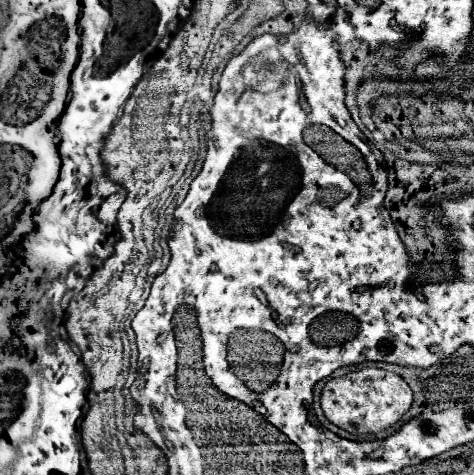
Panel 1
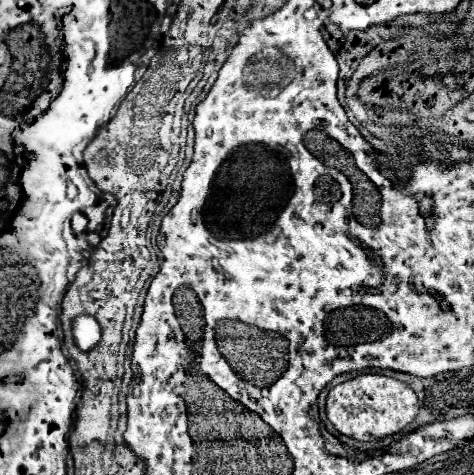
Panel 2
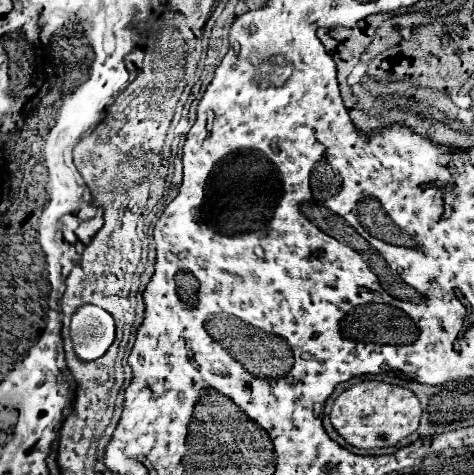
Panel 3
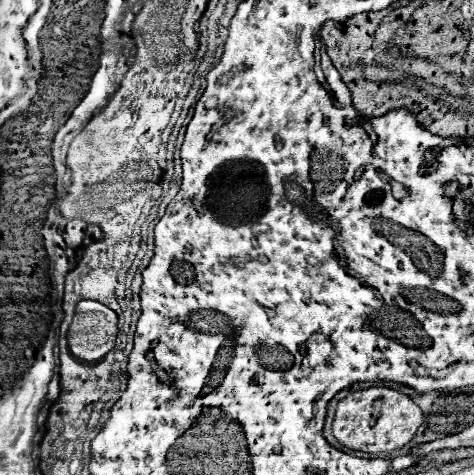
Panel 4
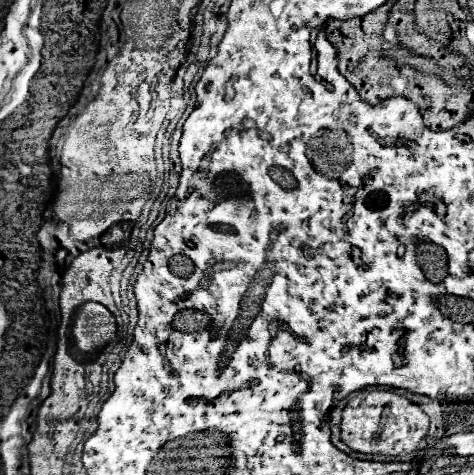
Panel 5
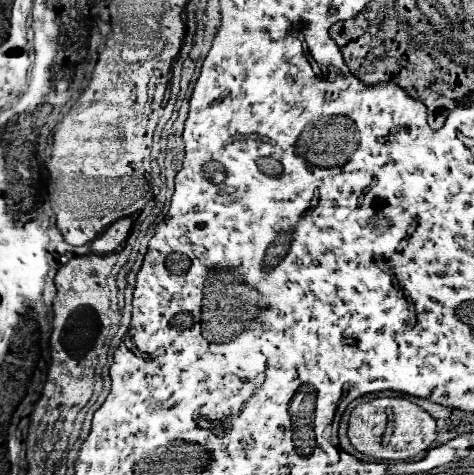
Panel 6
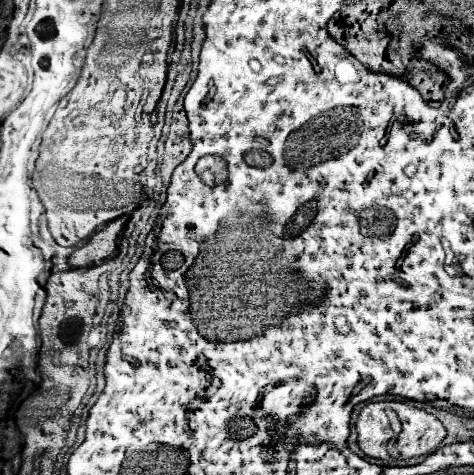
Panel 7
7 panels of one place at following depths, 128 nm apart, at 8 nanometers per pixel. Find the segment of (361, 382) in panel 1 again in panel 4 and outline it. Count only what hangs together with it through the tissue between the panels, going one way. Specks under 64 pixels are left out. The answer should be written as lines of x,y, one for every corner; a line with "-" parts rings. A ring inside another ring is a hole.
372,386
366,390
358,390
348,394
344,400
338,402
332,434
336,440
350,448
368,454
388,454
392,450
404,448
424,422
420,408
402,392
386,386

